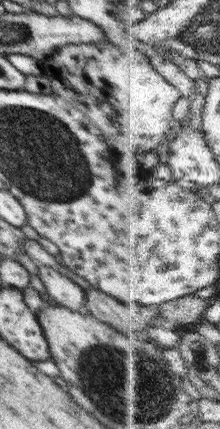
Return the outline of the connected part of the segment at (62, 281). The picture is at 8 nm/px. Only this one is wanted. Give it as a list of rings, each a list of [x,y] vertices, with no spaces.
[[[38,264],[39,278],[51,301],[71,311],[86,311],[86,292],[53,267]]]

